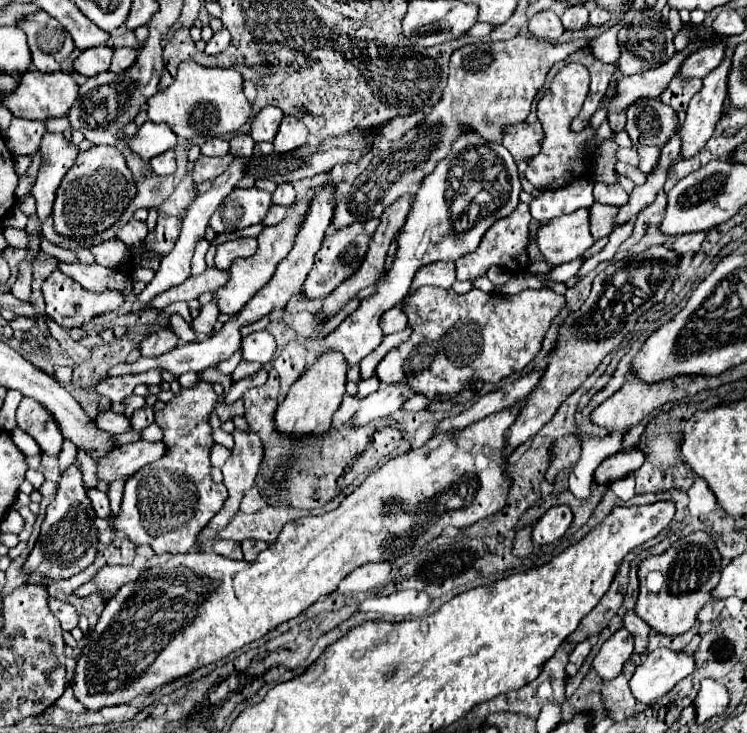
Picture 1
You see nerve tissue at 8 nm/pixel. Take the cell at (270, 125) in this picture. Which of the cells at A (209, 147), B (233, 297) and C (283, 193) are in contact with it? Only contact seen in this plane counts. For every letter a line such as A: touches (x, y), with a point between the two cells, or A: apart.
A: apart
B: apart
C: apart

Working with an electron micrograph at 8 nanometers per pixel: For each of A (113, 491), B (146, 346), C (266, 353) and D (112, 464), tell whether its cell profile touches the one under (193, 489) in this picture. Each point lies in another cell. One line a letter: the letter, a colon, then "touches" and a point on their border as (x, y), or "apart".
A: touches (122, 498)
B: apart
C: apart
D: touches (156, 460)

